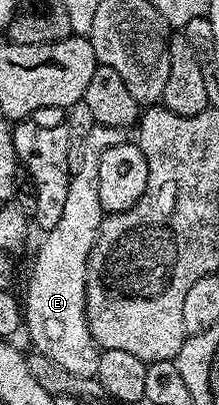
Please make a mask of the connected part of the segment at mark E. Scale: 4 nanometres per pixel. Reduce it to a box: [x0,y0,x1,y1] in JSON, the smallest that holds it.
[21,124,124,377]

